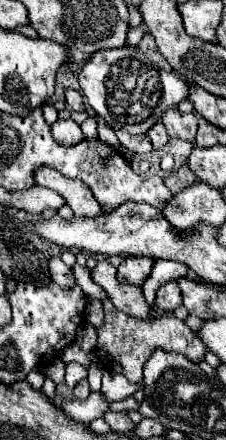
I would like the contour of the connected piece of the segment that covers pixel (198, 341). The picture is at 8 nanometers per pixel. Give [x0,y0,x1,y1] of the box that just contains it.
[96,300,208,384]

